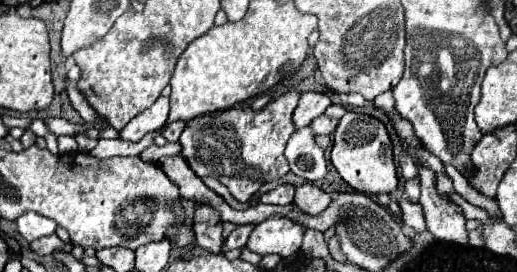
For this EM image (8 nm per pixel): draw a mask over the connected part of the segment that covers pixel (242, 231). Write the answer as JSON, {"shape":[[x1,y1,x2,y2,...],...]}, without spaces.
{"shape":[[253,224,237,226,237,228,225,238,225,242,223,242,223,252,233,250,233,248,243,248,245,242,247,242,247,238,249,238,249,234,251,234,251,230,253,230]]}

